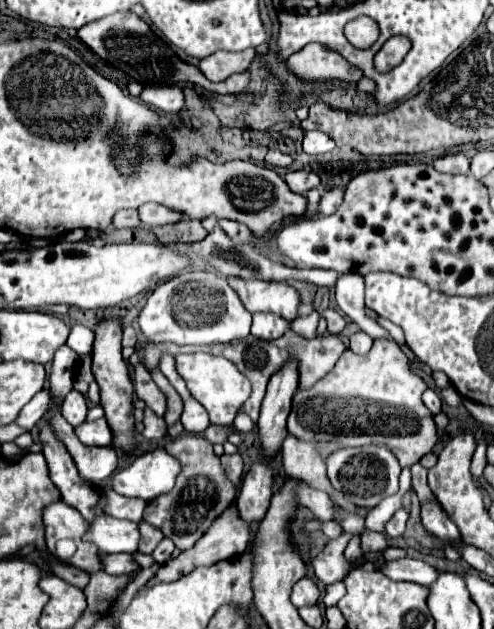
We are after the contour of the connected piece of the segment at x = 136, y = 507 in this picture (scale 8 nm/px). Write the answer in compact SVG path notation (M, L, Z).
M106 490L106 496L108 496L106 514L114 516L114 518L120 518L120 520L130 520L130 522L142 520L142 510L148 506L146 500L126 498L126 496L120 496L114 490Z

